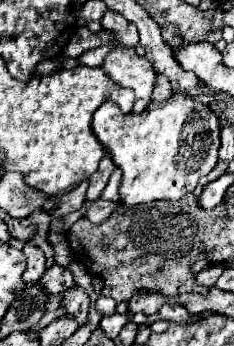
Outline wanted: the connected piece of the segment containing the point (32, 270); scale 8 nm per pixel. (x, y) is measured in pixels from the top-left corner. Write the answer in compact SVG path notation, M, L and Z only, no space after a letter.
M29 244L23 248L23 254L27 258L27 268L23 272L23 282L25 284L37 282L45 272L45 256L43 256L43 252L39 248L29 246Z

